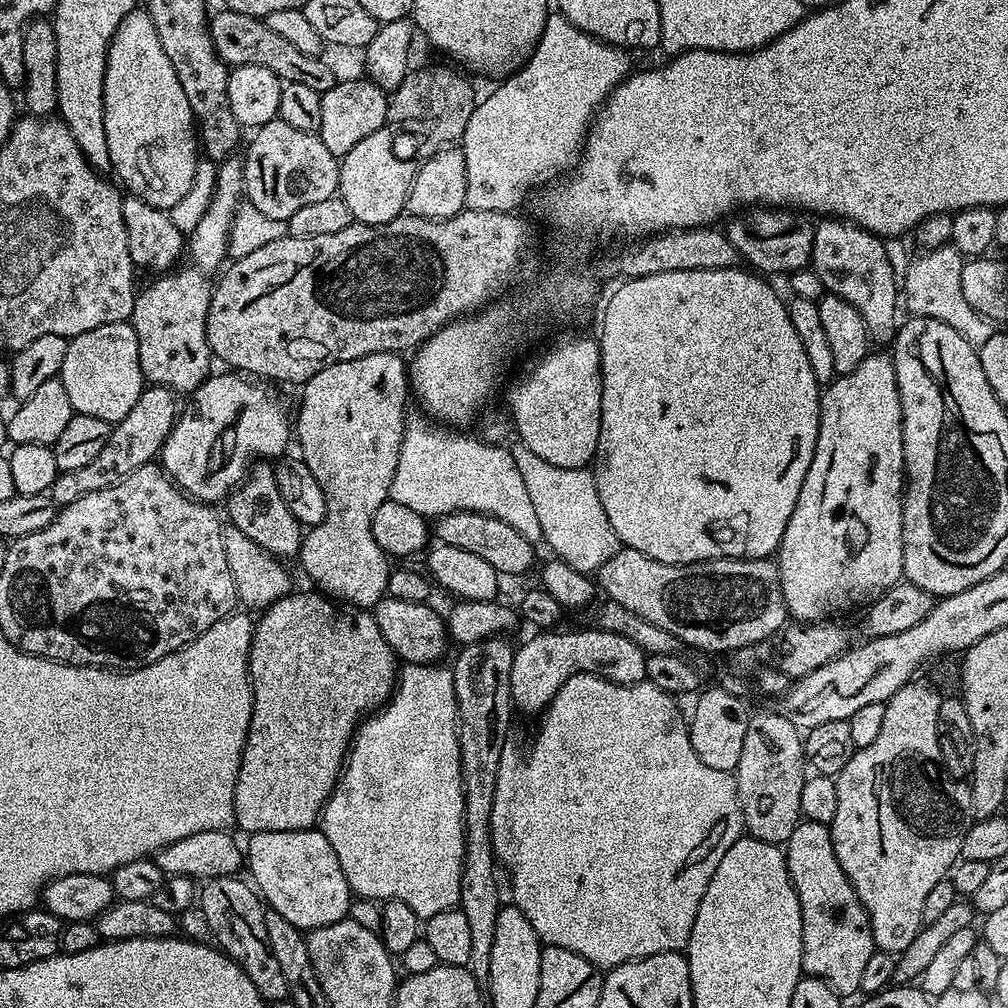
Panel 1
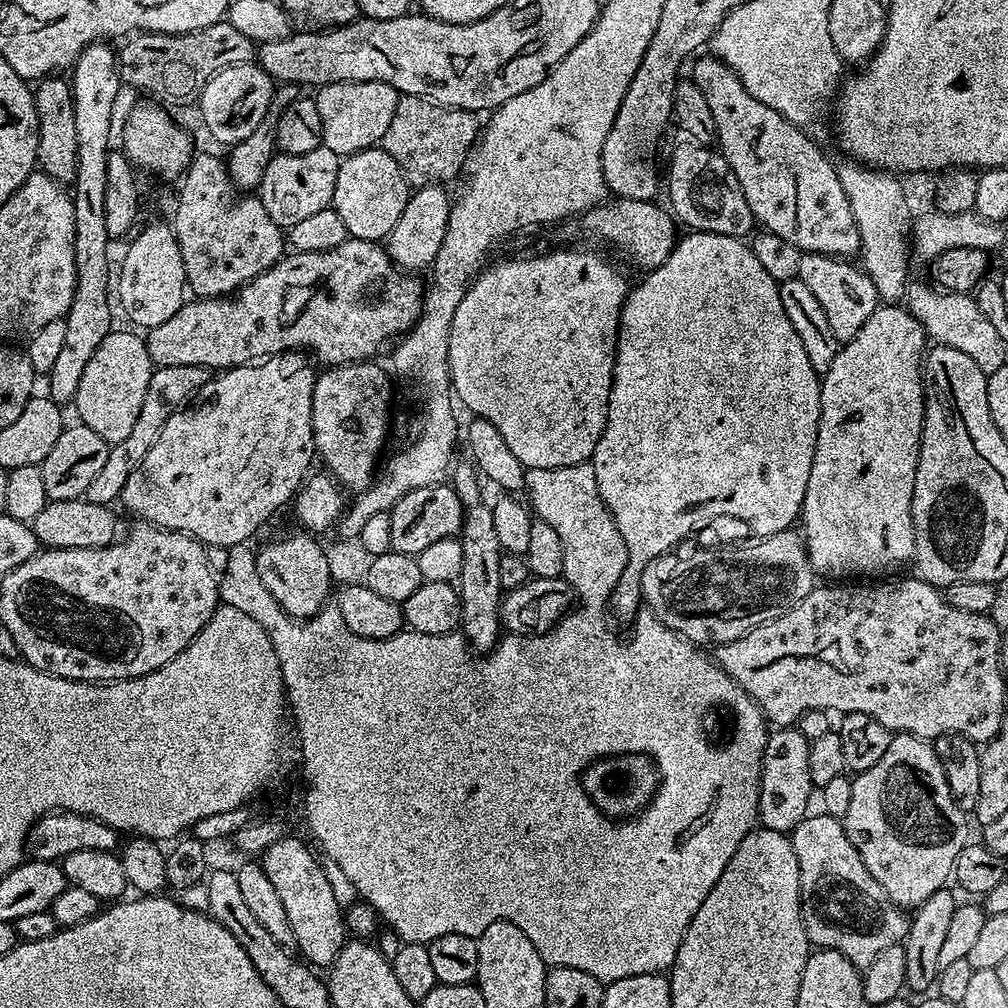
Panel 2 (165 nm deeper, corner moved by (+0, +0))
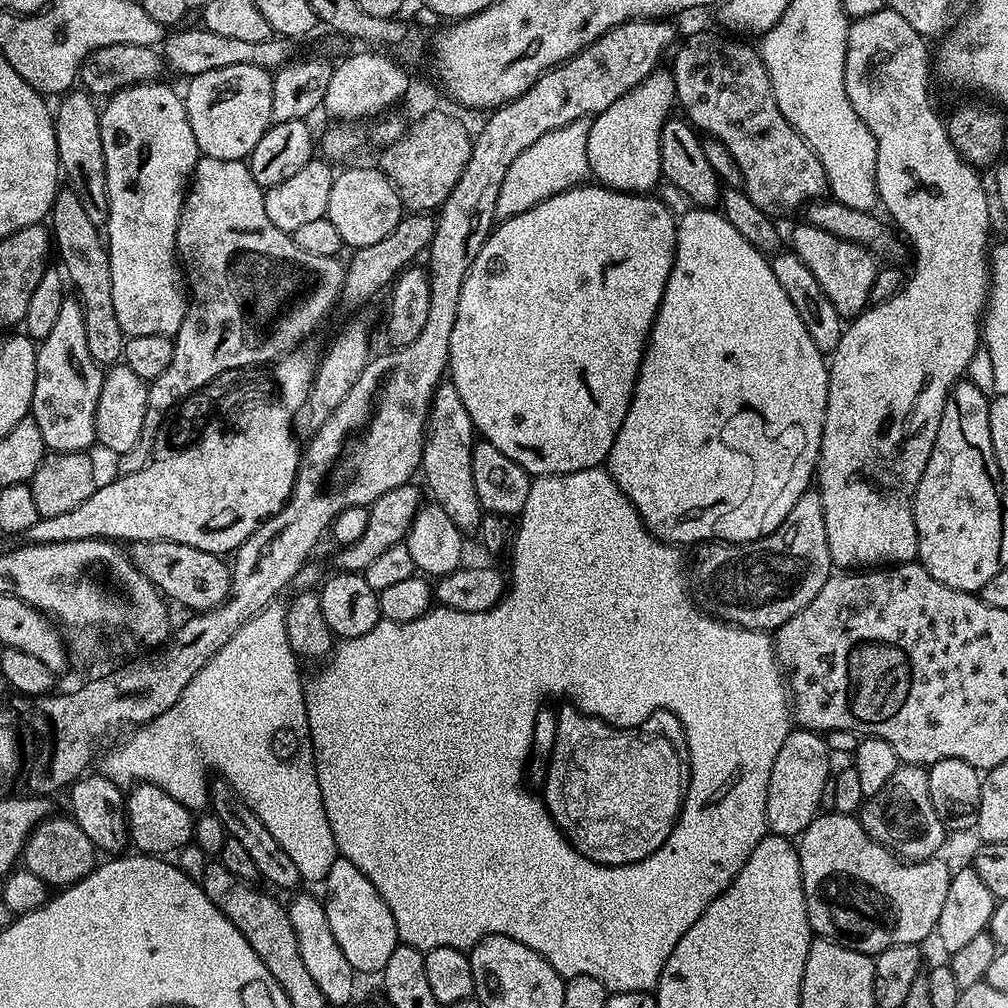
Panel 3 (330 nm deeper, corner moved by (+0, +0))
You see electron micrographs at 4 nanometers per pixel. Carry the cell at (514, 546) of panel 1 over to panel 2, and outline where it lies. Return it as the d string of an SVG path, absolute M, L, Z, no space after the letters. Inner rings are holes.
M451 483L431 484L418 490L410 490L388 513L390 518L391 551L407 556L419 556L426 546L431 546L442 538L456 538L464 527L464 507L460 505L458 494Z

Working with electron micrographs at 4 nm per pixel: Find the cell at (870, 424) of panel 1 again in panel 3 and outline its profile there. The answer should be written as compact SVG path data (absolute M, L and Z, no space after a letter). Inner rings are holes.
M884 7L882 10L878 10L878 14L866 14L866 18L858 18L857 20L852 20L848 25L848 41L846 42L846 66L844 67L844 81L846 82L846 94L850 98L850 106L854 106L854 114L858 114L858 118L862 118L862 122L866 122L866 126L870 130L870 134L874 134L876 139L876 145L878 146L878 162L876 163L876 194L879 203L884 204L886 211L892 215L891 223L897 224L900 227L900 232L902 235L908 239L908 244L912 247L912 277L905 279L903 281L902 287L896 295L892 296L886 302L881 304L873 304L864 309L859 316L855 317L845 327L843 334L840 336L840 341L838 346L830 354L830 363L828 364L828 397L826 398L826 418L824 419L824 425L822 426L822 438L820 439L820 458L816 461L816 471L815 475L818 477L818 484L820 480L820 485L818 485L818 491L820 493L820 501L822 502L822 514L826 518L826 538L828 539L828 545L830 546L830 554L832 555L833 565L840 570L864 570L869 566L880 566L888 565L895 566L898 564L907 564L909 562L915 561L917 559L918 553L916 551L916 523L914 522L914 514L912 513L912 498L916 494L916 487L918 482L922 478L922 474L926 470L926 462L930 462L930 454L934 450L934 438L938 434L938 422L942 422L942 410L944 409L944 403L948 397L948 392L950 389L956 385L957 380L961 379L967 373L968 367L970 366L970 360L974 358L976 352L981 347L982 344L982 317L984 315L984 310L988 302L988 286L990 283L990 239L988 240L988 227L992 224L992 212L988 209L988 196L984 193L984 184L980 181L981 173L977 169L973 168L972 165L968 164L961 158L958 154L958 150L954 150L954 146L950 142L948 137L948 130L945 121L940 120L938 113L932 109L932 100L928 97L928 68L930 72L930 52L928 56L928 48L926 45L925 37L918 34L918 30L914 30L914 26L910 26L910 22L906 22L906 18L902 18L902 14L898 14L894 10Z

